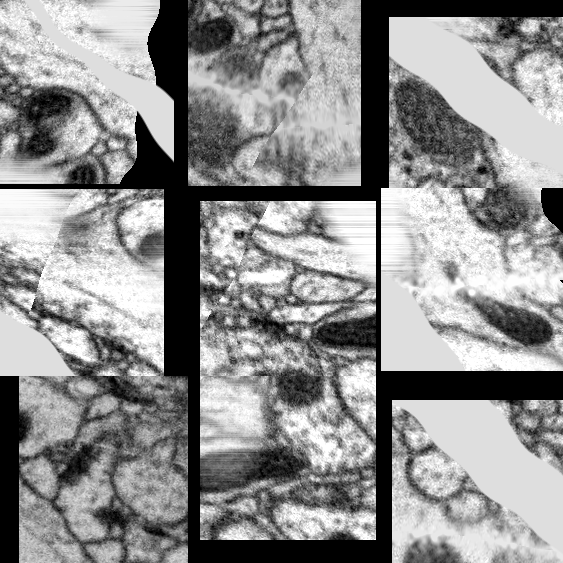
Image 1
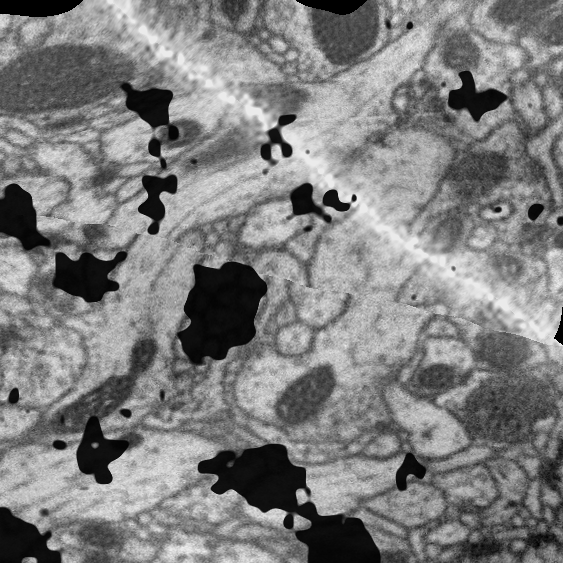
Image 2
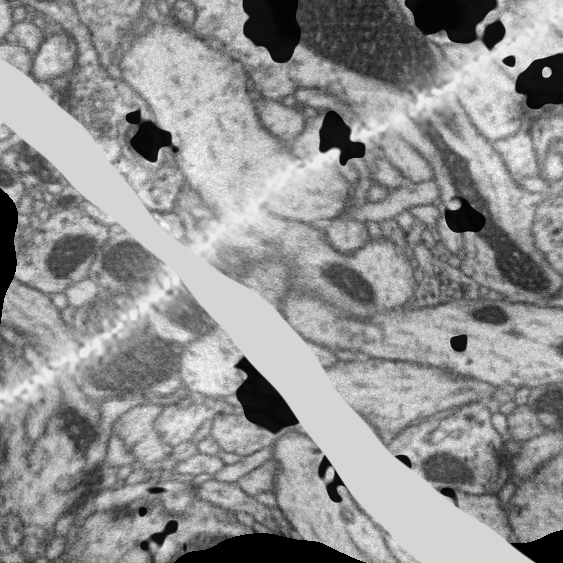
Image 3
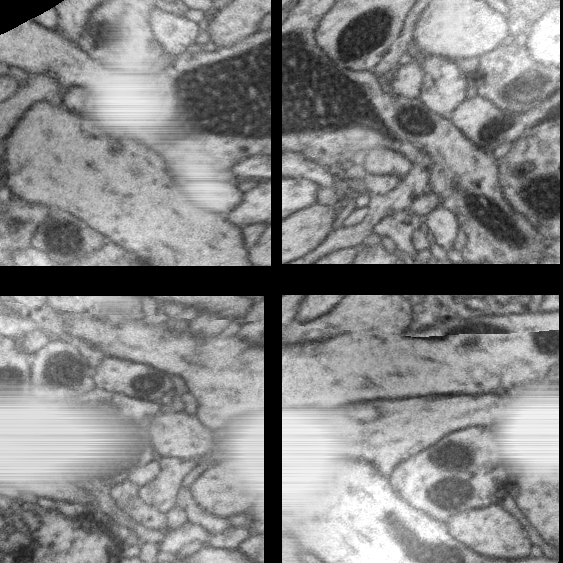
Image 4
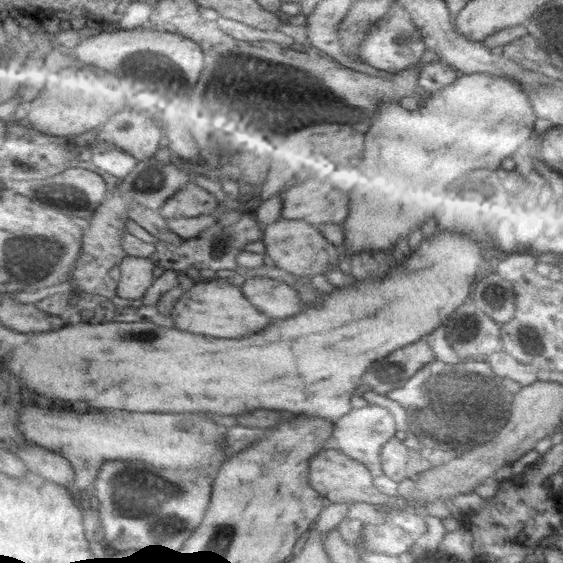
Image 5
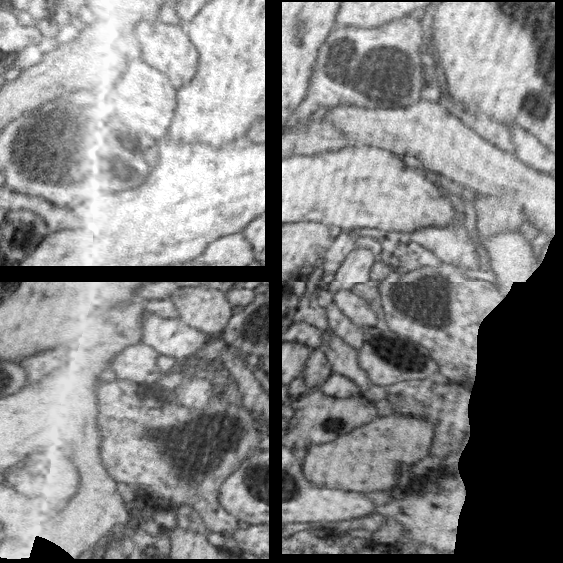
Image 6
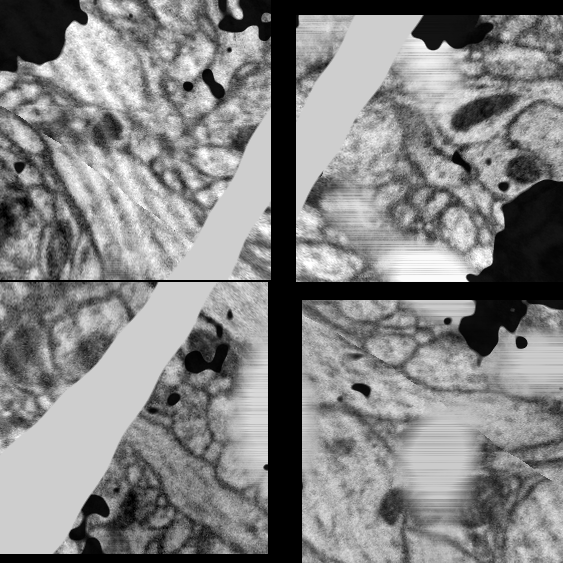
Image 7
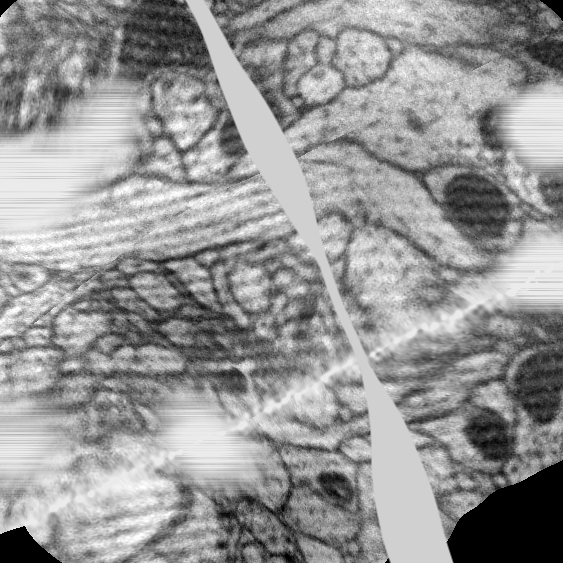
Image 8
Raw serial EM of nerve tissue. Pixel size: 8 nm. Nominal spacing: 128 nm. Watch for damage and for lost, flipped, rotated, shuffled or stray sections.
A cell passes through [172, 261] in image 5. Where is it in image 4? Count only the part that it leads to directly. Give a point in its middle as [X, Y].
[400, 226]

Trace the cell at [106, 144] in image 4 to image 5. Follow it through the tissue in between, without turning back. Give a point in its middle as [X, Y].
[412, 152]

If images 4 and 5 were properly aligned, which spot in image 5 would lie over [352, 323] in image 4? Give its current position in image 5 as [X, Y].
[240, 324]

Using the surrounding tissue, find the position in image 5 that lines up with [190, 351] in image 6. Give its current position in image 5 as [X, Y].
[299, 196]

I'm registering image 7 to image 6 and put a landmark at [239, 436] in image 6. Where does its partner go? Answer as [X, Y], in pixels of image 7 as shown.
[428, 164]

